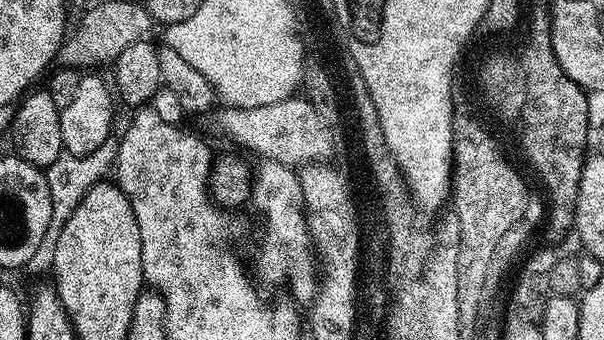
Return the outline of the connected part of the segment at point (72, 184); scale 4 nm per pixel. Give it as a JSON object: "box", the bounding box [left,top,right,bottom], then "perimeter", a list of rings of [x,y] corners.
{"box":[26,138,117,273],"perimeter":[[[109,138],[102,146],[98,146],[98,150],[85,156],[62,154],[44,172],[46,186],[50,188],[50,226],[46,226],[46,235],[42,237],[40,245],[34,249],[34,258],[30,258],[26,266],[27,271],[47,273],[51,269],[54,250],[58,247],[58,234],[62,234],[62,226],[66,226],[70,214],[76,209],[78,202],[86,198],[89,190],[101,183],[107,177],[104,176],[107,172],[109,175],[110,169],[116,163],[116,145],[117,141]]]}

